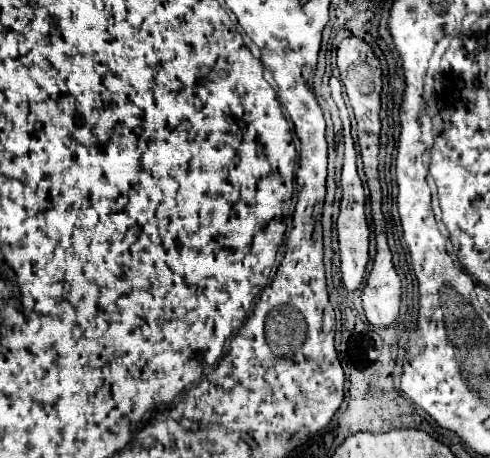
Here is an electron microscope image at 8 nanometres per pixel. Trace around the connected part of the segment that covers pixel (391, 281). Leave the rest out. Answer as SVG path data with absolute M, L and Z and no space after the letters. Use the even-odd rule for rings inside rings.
M377 231L375 259L361 291L363 311L371 325L391 325L401 305L401 279L391 263L391 251L385 231Z

